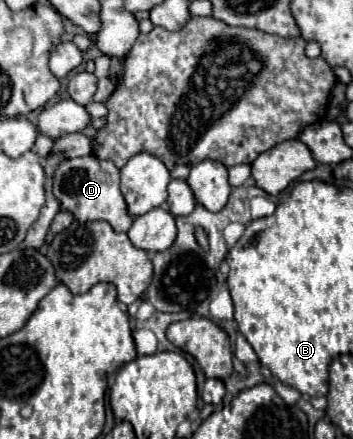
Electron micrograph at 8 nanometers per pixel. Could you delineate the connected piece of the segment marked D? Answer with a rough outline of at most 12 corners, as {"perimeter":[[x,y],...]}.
{"perimeter":[[63,159],[51,179],[61,211],[127,231],[119,169]]}

